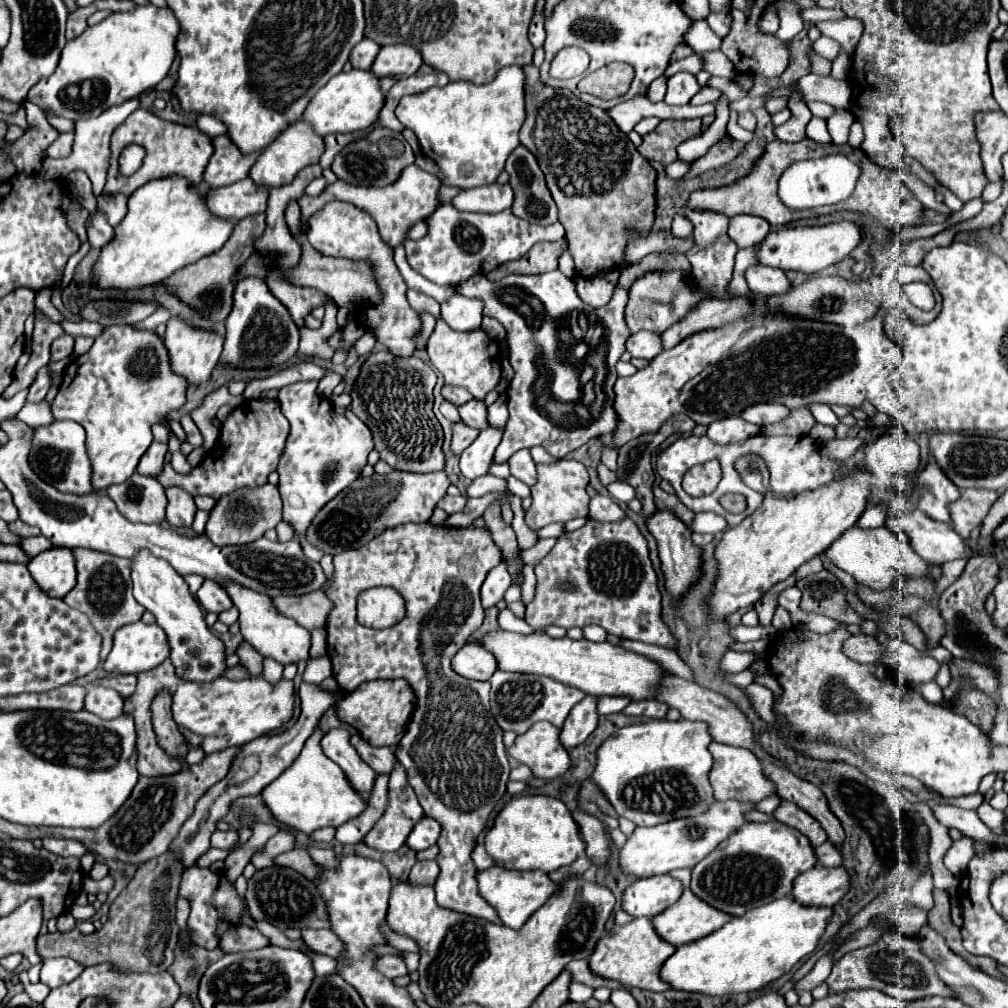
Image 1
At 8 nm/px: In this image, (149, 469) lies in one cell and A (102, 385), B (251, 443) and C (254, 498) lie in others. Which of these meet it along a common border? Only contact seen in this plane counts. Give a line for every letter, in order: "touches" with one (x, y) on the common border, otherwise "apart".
A: touches (142, 456)
B: touches (161, 471)
C: apart

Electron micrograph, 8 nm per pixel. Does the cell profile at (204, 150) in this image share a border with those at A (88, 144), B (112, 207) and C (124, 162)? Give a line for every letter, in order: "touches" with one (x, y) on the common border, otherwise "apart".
A: touches (109, 147)
B: touches (116, 192)
C: touches (141, 163)

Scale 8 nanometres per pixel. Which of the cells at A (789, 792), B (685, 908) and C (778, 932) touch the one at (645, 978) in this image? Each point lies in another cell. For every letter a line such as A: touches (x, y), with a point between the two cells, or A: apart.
A: apart
B: touches (661, 936)
C: touches (661, 969)

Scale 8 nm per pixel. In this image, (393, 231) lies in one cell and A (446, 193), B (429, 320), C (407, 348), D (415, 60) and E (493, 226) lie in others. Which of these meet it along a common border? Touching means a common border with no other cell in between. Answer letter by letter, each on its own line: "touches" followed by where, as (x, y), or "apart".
A: touches (438, 195)
B: apart
C: touches (361, 210)
D: apart
E: touches (432, 212)

